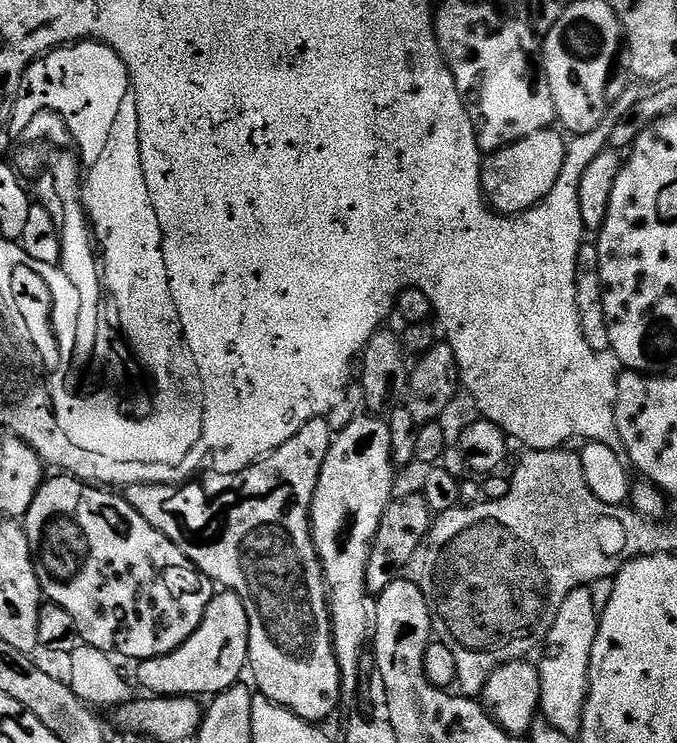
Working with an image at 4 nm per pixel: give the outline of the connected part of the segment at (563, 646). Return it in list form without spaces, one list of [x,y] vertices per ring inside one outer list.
[[[589,587],[575,588],[567,596],[559,608],[554,626],[548,632],[548,647],[550,646],[550,659],[540,662],[540,701],[544,714],[548,714],[547,721],[557,727],[567,727],[570,722],[579,723],[583,719],[583,706],[588,694],[589,656],[593,650],[594,638],[597,634],[599,613],[594,608],[592,591]]]

